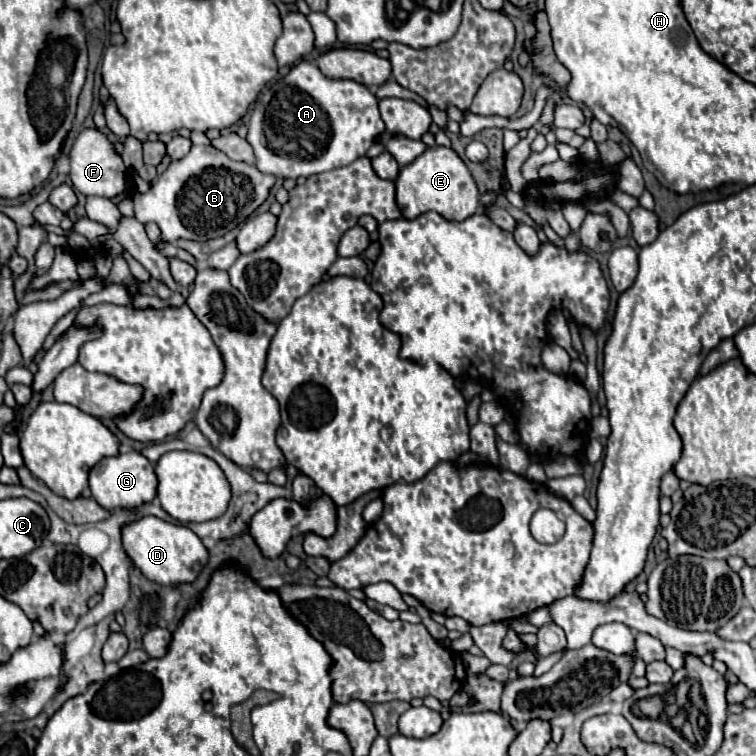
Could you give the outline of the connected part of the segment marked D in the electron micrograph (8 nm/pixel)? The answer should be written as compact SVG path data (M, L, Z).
M142 517L122 529L122 543L134 565L160 585L192 583L208 563L208 549L202 539L186 525L174 525L158 517Z

